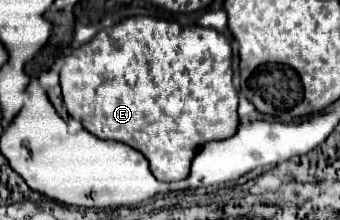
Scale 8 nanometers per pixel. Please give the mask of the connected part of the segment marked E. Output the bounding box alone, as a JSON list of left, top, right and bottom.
[60,17,238,181]

